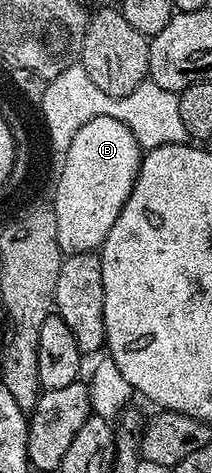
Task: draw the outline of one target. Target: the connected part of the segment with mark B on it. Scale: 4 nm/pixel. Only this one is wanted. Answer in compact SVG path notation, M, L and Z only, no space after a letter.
M96 116L87 122L71 138L71 146L63 153L65 160L61 164L61 177L57 180L57 189L53 192L51 203L55 210L55 238L59 242L65 256L83 254L84 252L97 252L101 244L111 234L111 226L115 226L115 218L123 210L127 198L137 181L141 169L143 149L137 143L135 134L123 122L110 116Z

